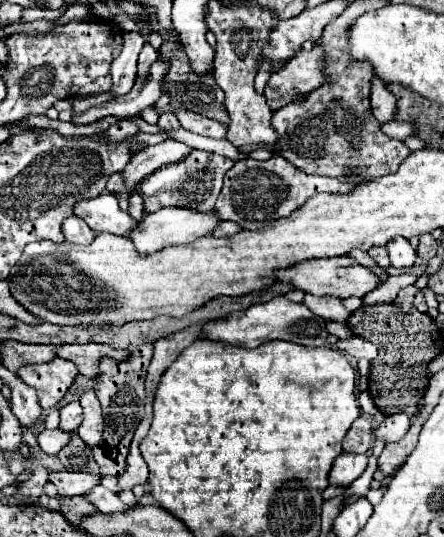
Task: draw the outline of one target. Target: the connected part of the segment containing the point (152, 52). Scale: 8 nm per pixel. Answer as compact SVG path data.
M145 43L139 53L137 75L139 75L139 77L147 75L147 71L149 71L149 67L151 67L151 63L153 63L153 61L157 61L157 57L159 57L158 50L154 49L150 43Z

